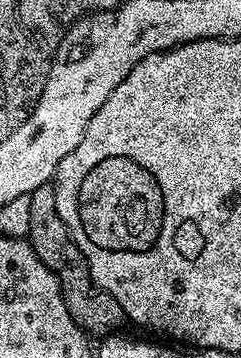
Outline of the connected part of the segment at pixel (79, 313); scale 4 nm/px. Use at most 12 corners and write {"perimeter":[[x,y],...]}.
{"perimeter":[[53,185],[36,188],[29,244],[56,276],[78,327],[98,340],[125,327],[96,285]]}

